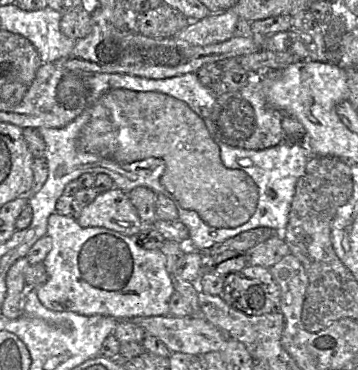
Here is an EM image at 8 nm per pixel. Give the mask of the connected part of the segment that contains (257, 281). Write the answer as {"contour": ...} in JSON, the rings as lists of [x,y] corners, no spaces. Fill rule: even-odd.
{"contour":[[[250,266],[225,276],[221,298],[249,316],[281,312],[280,288],[269,268]]]}

